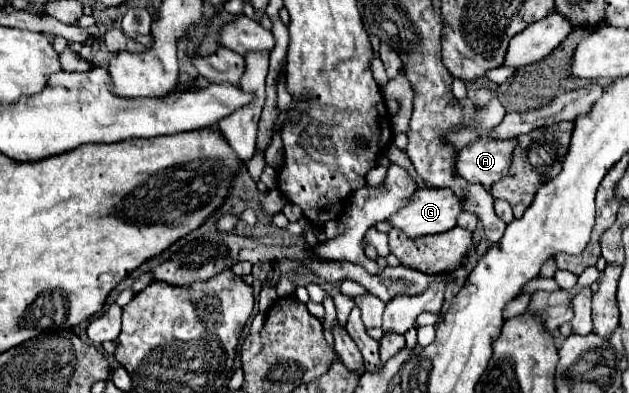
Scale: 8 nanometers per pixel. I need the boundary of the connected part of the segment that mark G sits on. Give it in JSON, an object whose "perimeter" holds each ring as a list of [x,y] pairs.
{"perimeter":[[[418,189],[414,199],[396,211],[388,221],[402,229],[408,237],[444,233],[456,227],[456,217],[462,213],[462,203],[452,189]]]}

